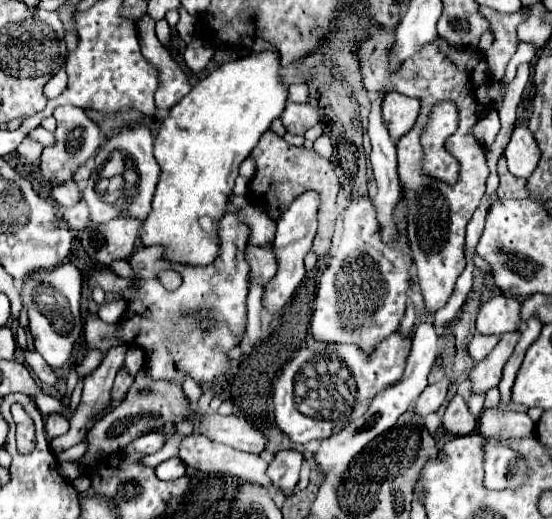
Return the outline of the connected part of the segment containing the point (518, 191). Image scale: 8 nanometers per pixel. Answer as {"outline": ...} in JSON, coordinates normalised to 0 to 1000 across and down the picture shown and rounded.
{"outline":[[[906,303],[906,310],[902,310],[902,341],[906,341],[906,360],[902,360],[902,380],[906,383],[957,383],[953,345],[931,341],[917,326],[917,306],[913,303]]]}

